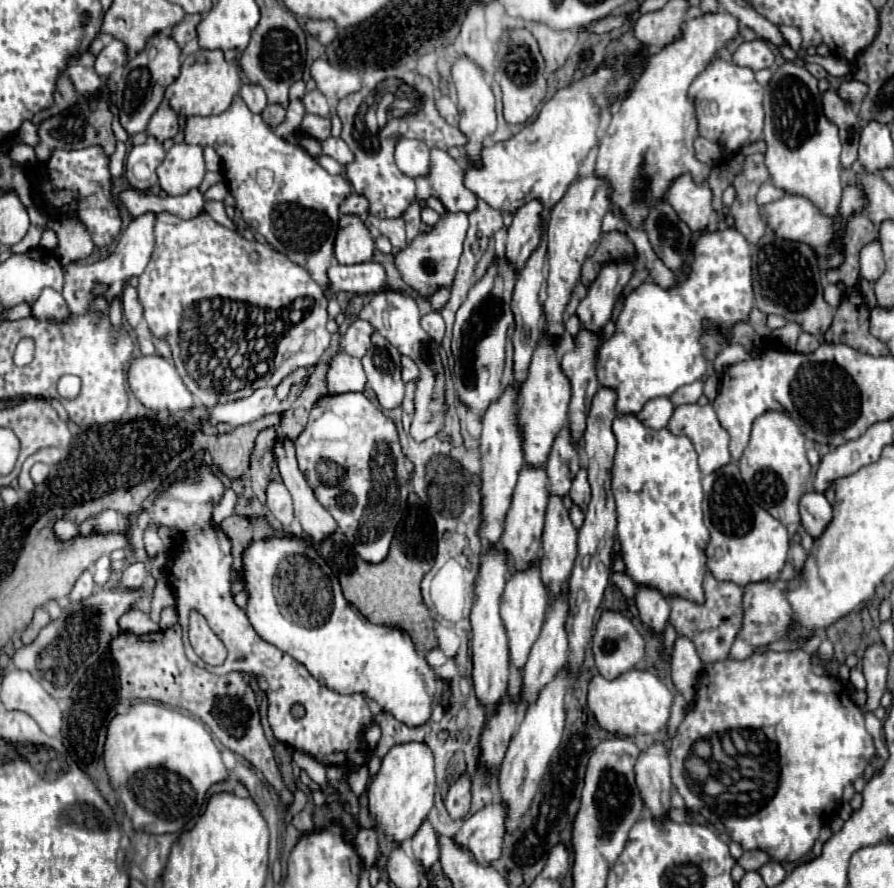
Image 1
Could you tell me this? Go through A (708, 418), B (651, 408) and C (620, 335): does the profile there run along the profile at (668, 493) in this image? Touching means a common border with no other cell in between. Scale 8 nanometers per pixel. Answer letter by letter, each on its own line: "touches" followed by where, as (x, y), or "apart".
A: touches (692, 444)
B: touches (647, 425)
C: touches (626, 413)

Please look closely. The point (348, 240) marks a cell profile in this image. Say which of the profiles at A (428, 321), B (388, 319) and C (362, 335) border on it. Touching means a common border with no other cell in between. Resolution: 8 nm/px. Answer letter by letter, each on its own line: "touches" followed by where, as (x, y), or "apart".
A: apart
B: apart
C: apart

